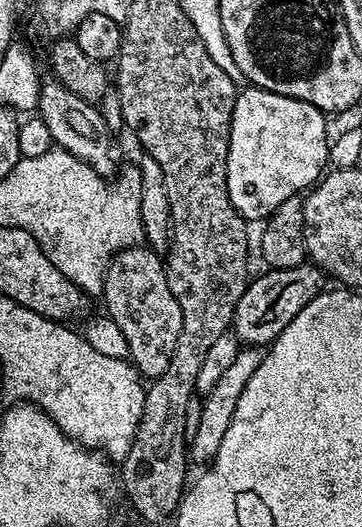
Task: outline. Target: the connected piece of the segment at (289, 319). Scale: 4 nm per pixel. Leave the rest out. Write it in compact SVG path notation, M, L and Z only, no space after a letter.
M304 263L288 269L267 269L259 278L248 280L241 299L235 304L231 329L236 341L247 347L267 347L297 319L297 315L324 288L325 274L318 265Z

